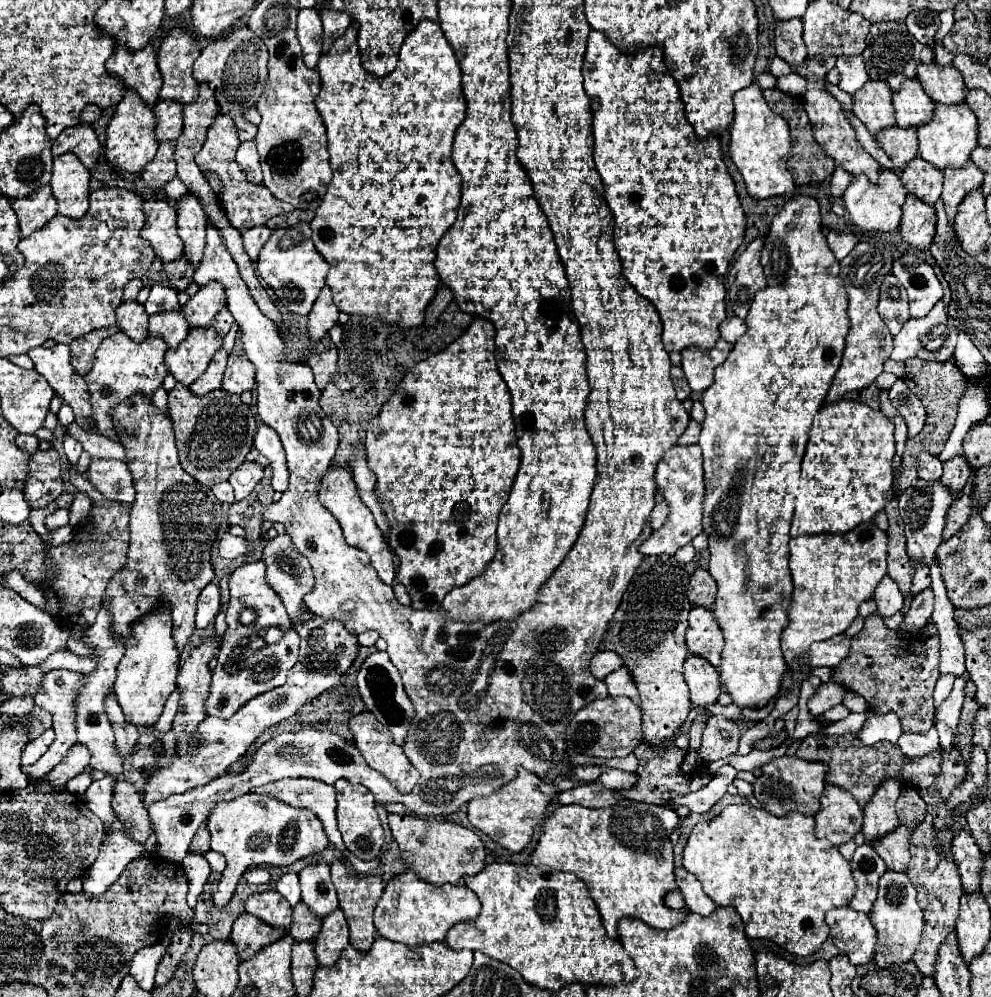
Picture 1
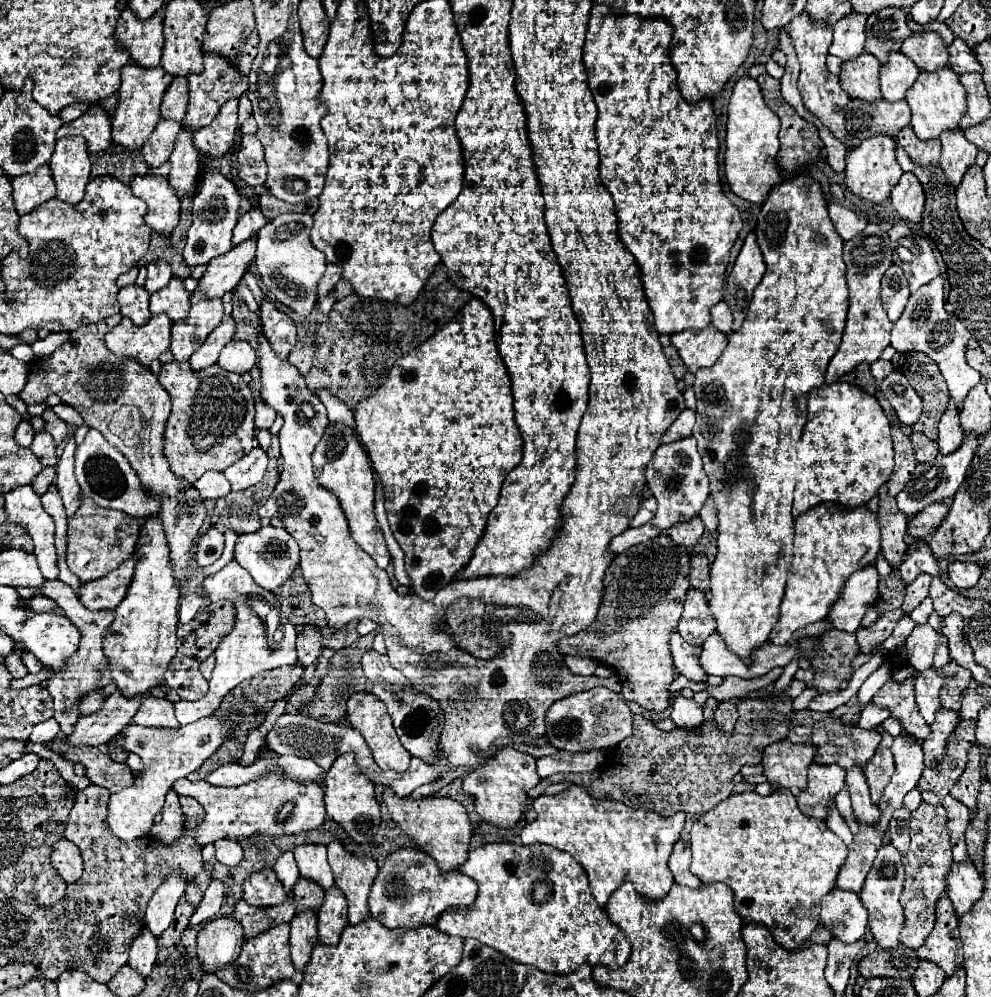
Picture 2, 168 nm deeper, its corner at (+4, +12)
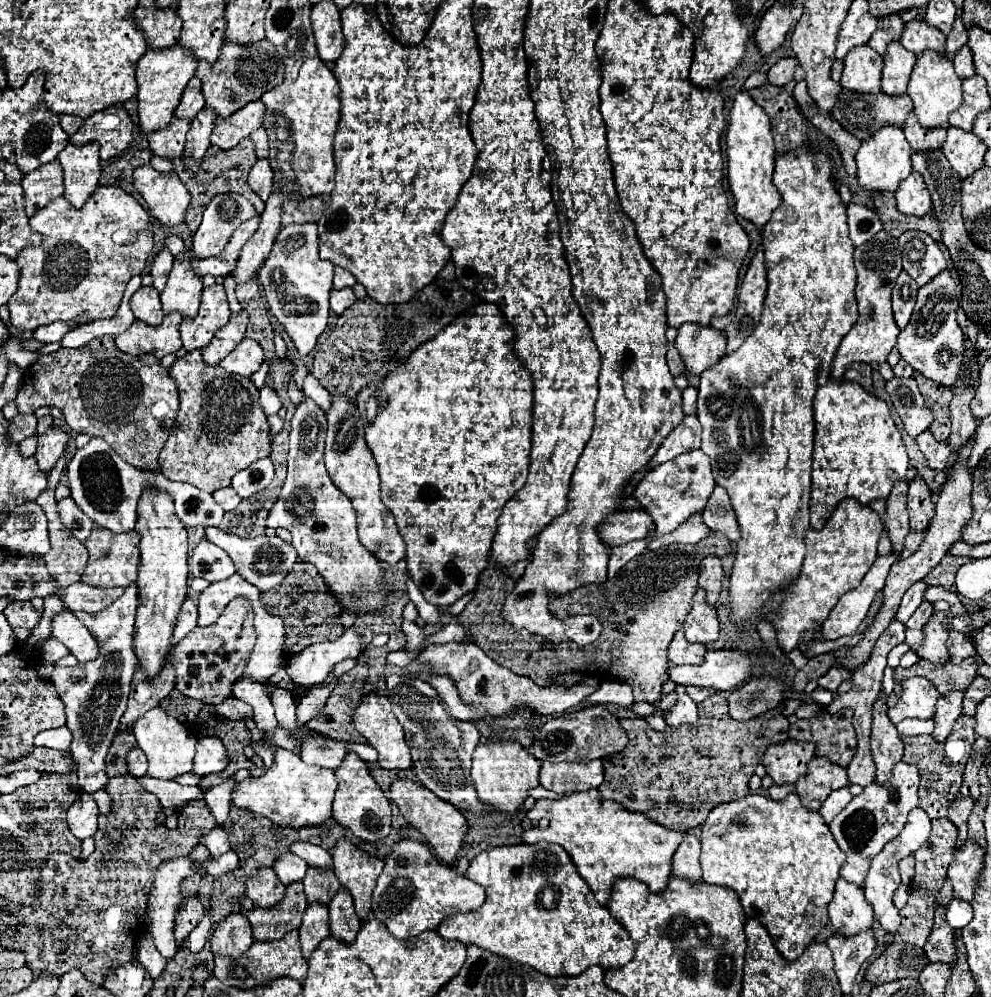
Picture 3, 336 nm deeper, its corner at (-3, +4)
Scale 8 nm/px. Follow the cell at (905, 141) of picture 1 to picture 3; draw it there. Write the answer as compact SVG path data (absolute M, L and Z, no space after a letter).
M841 89L839 97L837 97L837 105L833 105L831 115L843 125L843 129L847 129L851 135L859 137L861 141L865 141L867 137L871 137L877 129L885 127L885 125L903 125L907 113L913 109L911 105L911 97L907 93L903 95L887 95L887 93L855 93L849 89Z

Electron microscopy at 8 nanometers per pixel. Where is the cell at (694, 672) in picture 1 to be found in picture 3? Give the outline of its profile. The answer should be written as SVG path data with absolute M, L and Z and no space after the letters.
M679 629L669 645L669 661L675 665L699 665L705 657L705 645L689 643L683 629Z

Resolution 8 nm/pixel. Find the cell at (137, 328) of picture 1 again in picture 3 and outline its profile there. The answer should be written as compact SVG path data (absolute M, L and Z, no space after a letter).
M153 285L151 287L141 287L131 297L131 311L143 323L147 323L147 325L159 325L163 321L159 291Z

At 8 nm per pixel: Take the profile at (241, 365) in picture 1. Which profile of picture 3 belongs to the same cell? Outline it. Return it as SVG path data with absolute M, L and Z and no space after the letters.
M243 339L219 365L225 371L237 373L241 377L251 377L263 363L263 349L253 339Z

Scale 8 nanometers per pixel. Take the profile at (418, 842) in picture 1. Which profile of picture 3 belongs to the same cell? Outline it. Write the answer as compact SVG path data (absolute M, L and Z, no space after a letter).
M397 777L389 789L391 793L391 799L397 803L401 815L415 827L419 829L425 839L431 843L431 847L435 849L435 853L447 863L451 865L455 855L459 853L461 849L461 843L463 843L463 837L469 829L467 825L467 819L463 817L463 813L459 809L455 809L451 803L439 799L435 793L431 793L429 789L425 789L419 781L415 779L409 779L409 777Z

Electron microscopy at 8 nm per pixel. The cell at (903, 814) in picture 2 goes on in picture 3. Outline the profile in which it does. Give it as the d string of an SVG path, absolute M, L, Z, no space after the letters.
M909 855L901 861L901 879L905 885L909 885L909 881L913 877L913 869L915 869L915 859L913 859L913 855Z

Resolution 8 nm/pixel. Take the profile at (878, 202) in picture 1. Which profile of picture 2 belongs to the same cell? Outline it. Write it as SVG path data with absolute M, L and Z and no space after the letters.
M884 135L864 139L858 147L850 149L846 155L846 171L844 171L844 183L846 187L862 201L872 201L872 203L884 203L890 197L890 191L902 177L902 169L896 163L894 157L894 147L896 141Z

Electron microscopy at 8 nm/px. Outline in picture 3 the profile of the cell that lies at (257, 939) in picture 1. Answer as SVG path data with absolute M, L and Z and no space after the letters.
M297 881L285 889L283 901L271 909L255 907L247 913L247 919L253 927L253 937L257 941L263 939L281 939L285 933L299 929L301 917L307 909L307 899L303 893L303 883Z

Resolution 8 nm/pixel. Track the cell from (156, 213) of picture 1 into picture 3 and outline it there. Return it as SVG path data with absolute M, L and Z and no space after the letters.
M141 165L133 173L133 185L163 225L177 225L183 221L189 207L189 193L175 173L165 175L151 165Z

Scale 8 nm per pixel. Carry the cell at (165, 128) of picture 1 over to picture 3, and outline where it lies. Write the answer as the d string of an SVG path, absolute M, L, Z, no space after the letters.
M193 77L183 91L179 107L175 109L175 117L193 119L203 107L205 107L205 99L203 99L203 91L201 91L201 81L197 77Z

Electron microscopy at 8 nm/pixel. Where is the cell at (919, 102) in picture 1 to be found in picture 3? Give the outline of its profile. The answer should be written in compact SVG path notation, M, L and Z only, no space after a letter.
M893 41L893 45L887 47L887 53L885 53L883 61L885 61L885 65L883 65L881 89L887 95L905 93L917 57L911 51L903 49L903 45L899 41Z

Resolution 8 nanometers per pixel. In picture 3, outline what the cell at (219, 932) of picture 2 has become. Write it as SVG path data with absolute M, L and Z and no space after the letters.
M231 913L223 917L211 937L211 951L215 955L243 955L253 945L251 925L245 915Z

